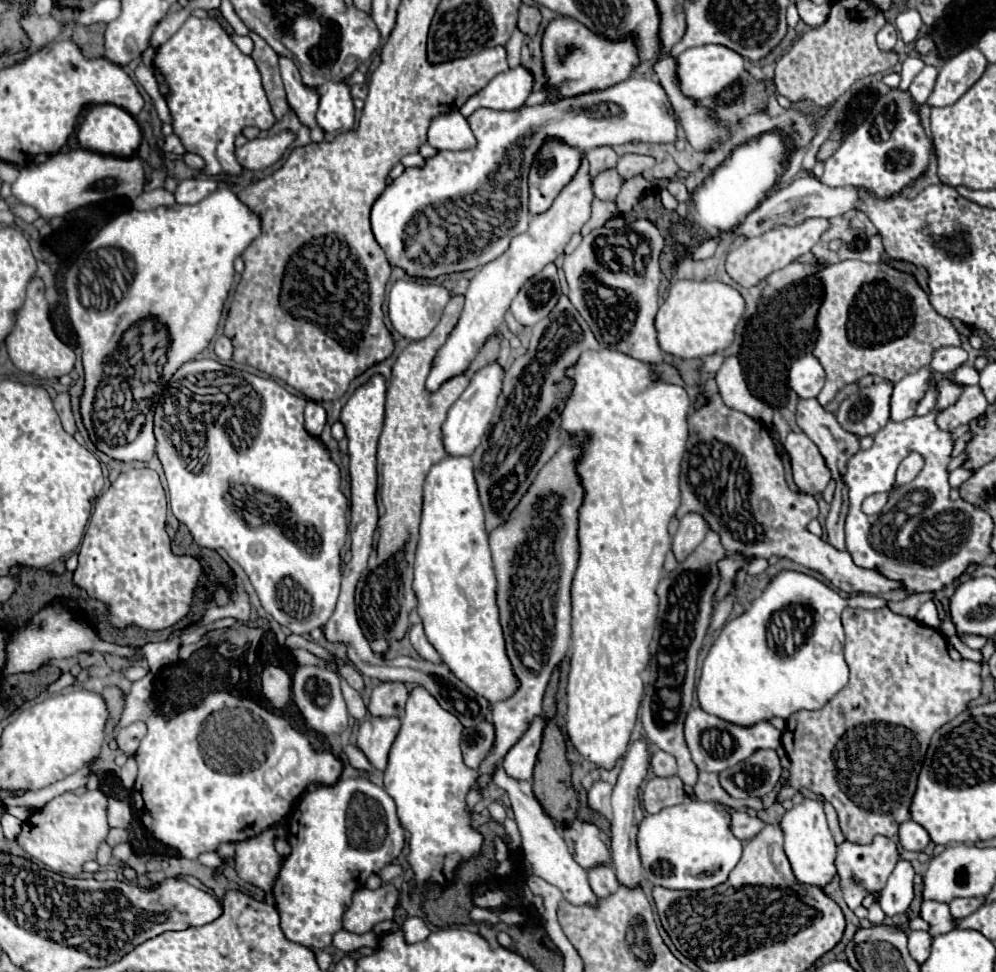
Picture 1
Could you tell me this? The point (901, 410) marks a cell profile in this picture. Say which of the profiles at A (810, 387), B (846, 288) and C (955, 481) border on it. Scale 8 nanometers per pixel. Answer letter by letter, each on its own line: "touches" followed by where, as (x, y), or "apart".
A: apart
B: touches (909, 374)
C: apart

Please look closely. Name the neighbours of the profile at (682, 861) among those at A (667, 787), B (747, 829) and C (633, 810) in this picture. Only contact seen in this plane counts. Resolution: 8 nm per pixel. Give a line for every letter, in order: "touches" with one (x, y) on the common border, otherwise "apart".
A: touches (668, 806)
B: touches (731, 830)
C: touches (637, 849)

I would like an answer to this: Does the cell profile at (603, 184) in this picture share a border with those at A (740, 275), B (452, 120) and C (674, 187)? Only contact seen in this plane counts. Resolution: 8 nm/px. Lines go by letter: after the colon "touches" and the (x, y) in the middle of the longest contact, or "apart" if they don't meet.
A: apart
B: apart
C: apart

